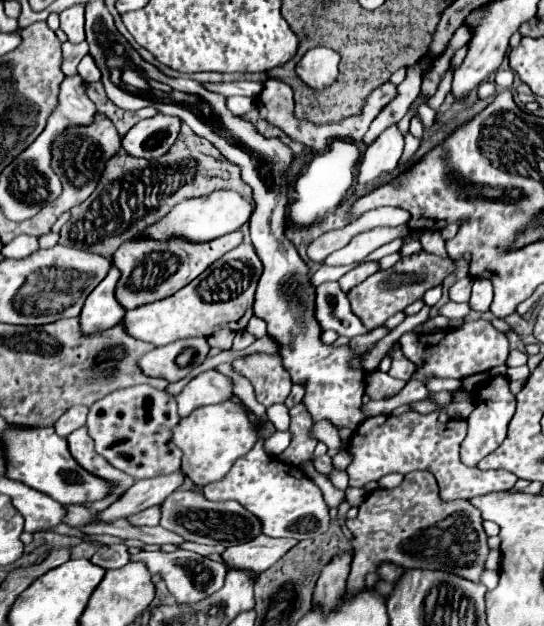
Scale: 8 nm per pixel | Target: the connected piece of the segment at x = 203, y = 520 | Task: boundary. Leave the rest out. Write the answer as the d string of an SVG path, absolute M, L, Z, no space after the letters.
M176 490L162 504L162 528L176 532L190 542L210 544L210 546L220 544L226 548L250 542L252 538L262 534L260 518L252 516L238 502L212 502L200 496L200 492L182 492L182 490Z

